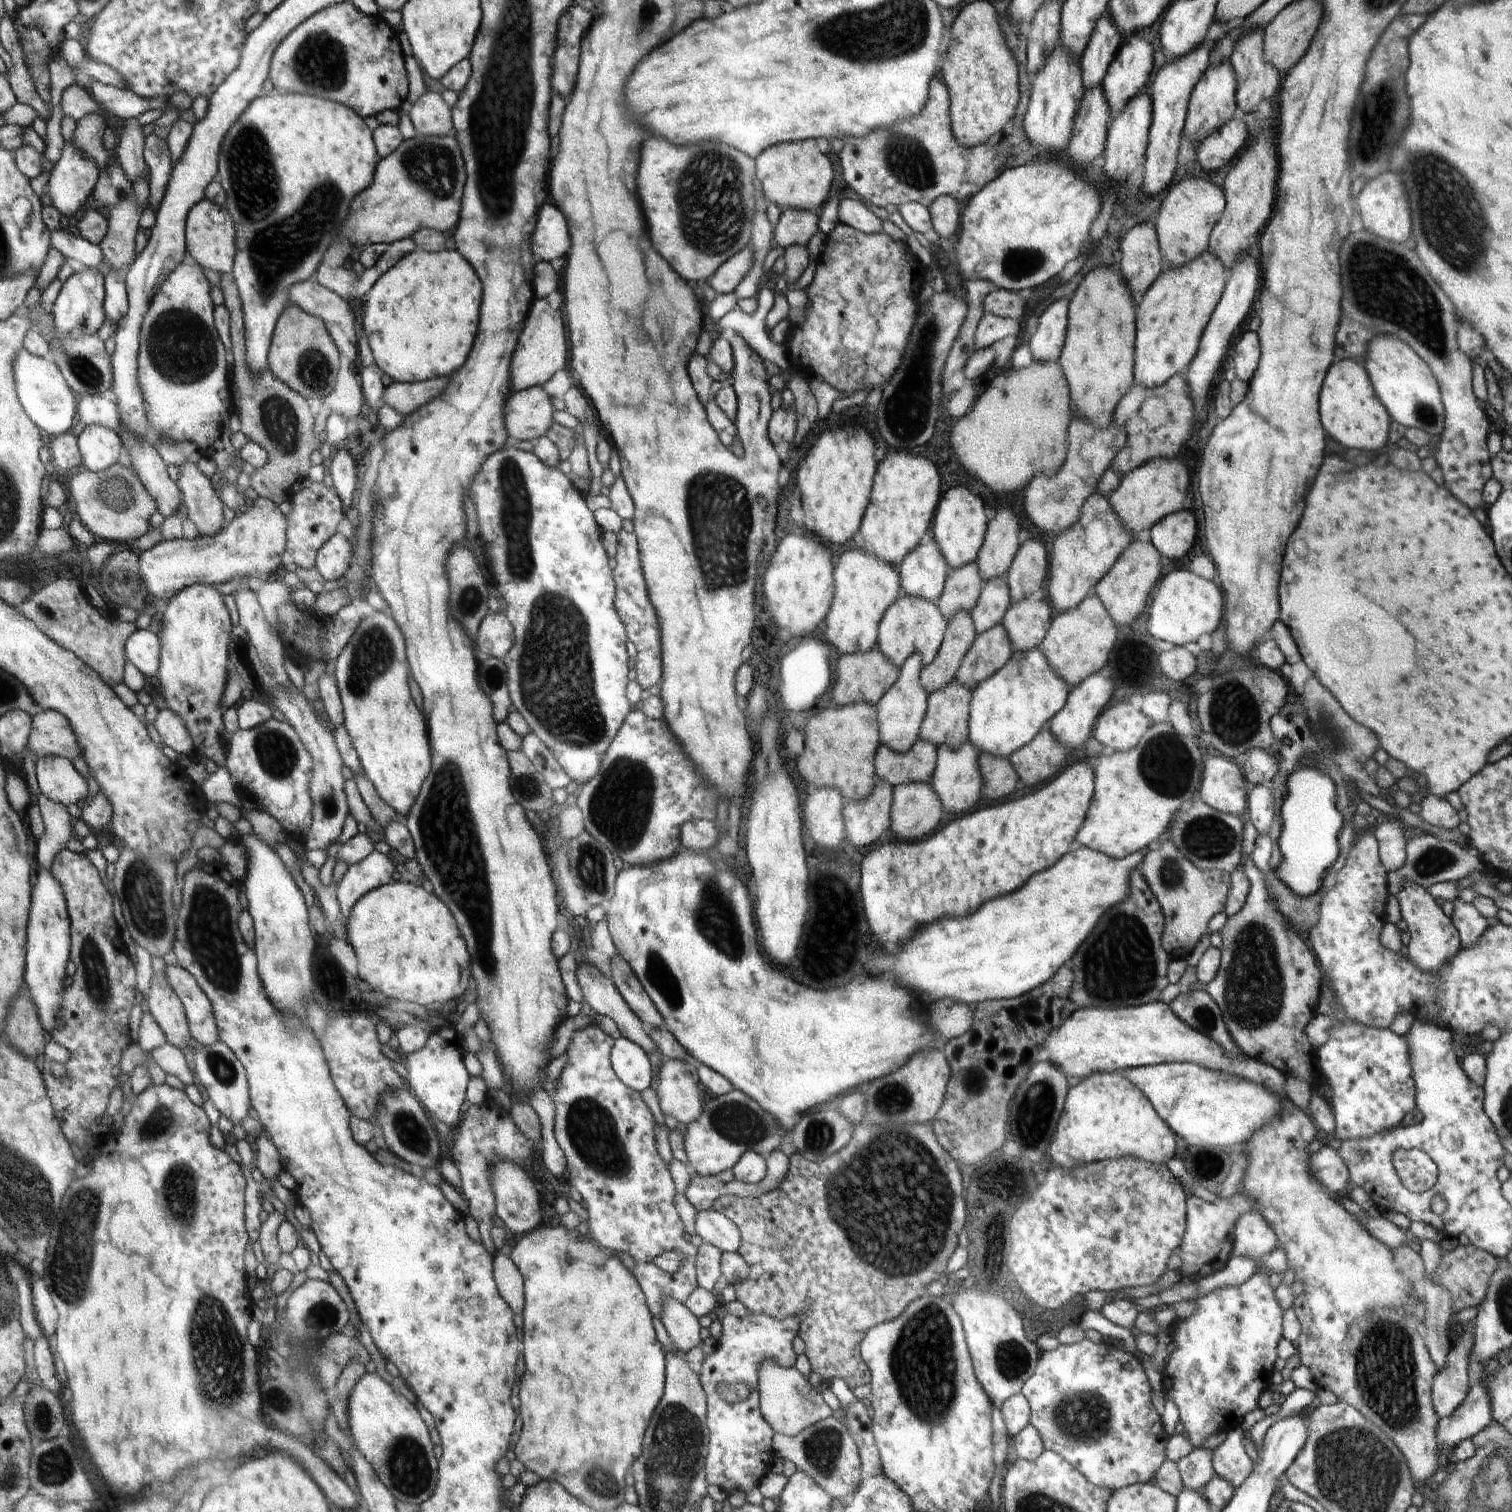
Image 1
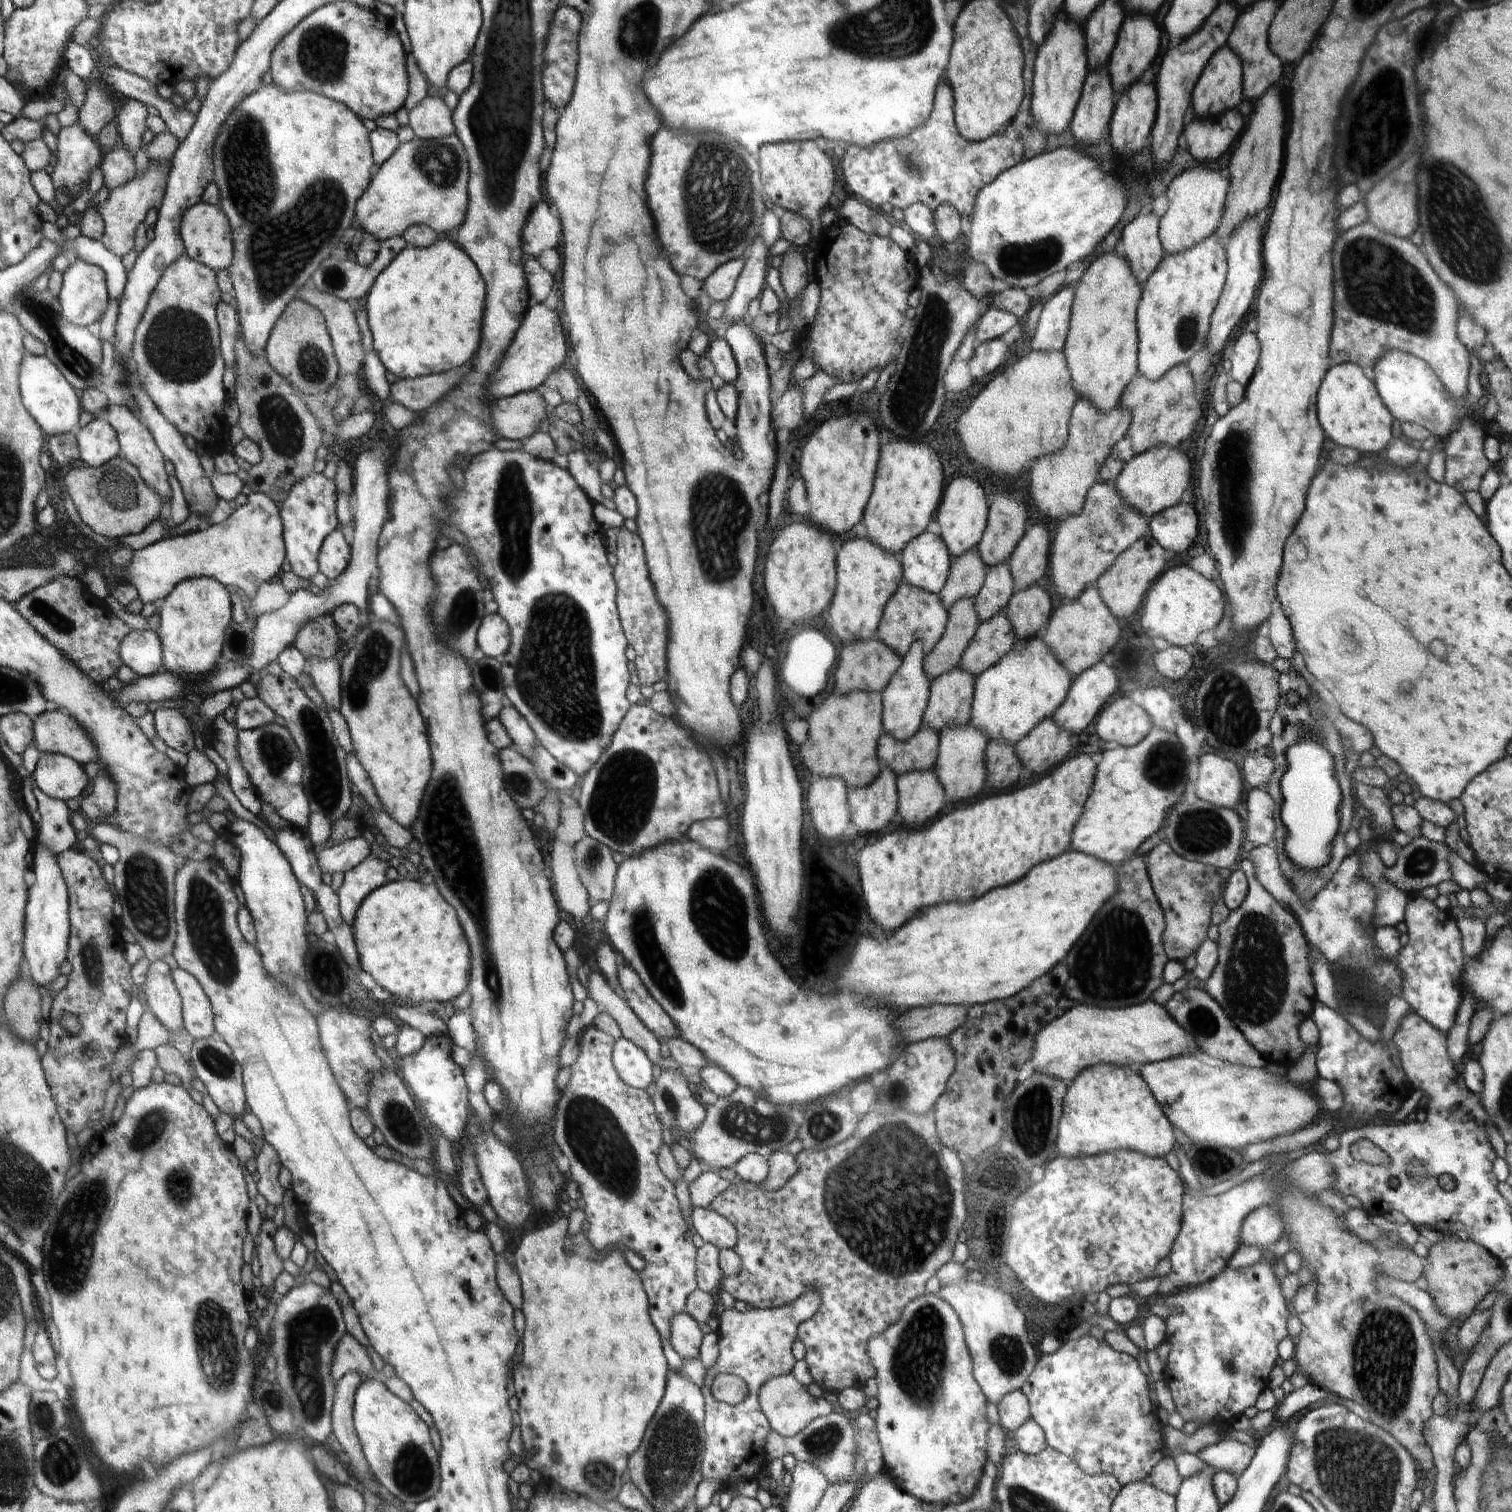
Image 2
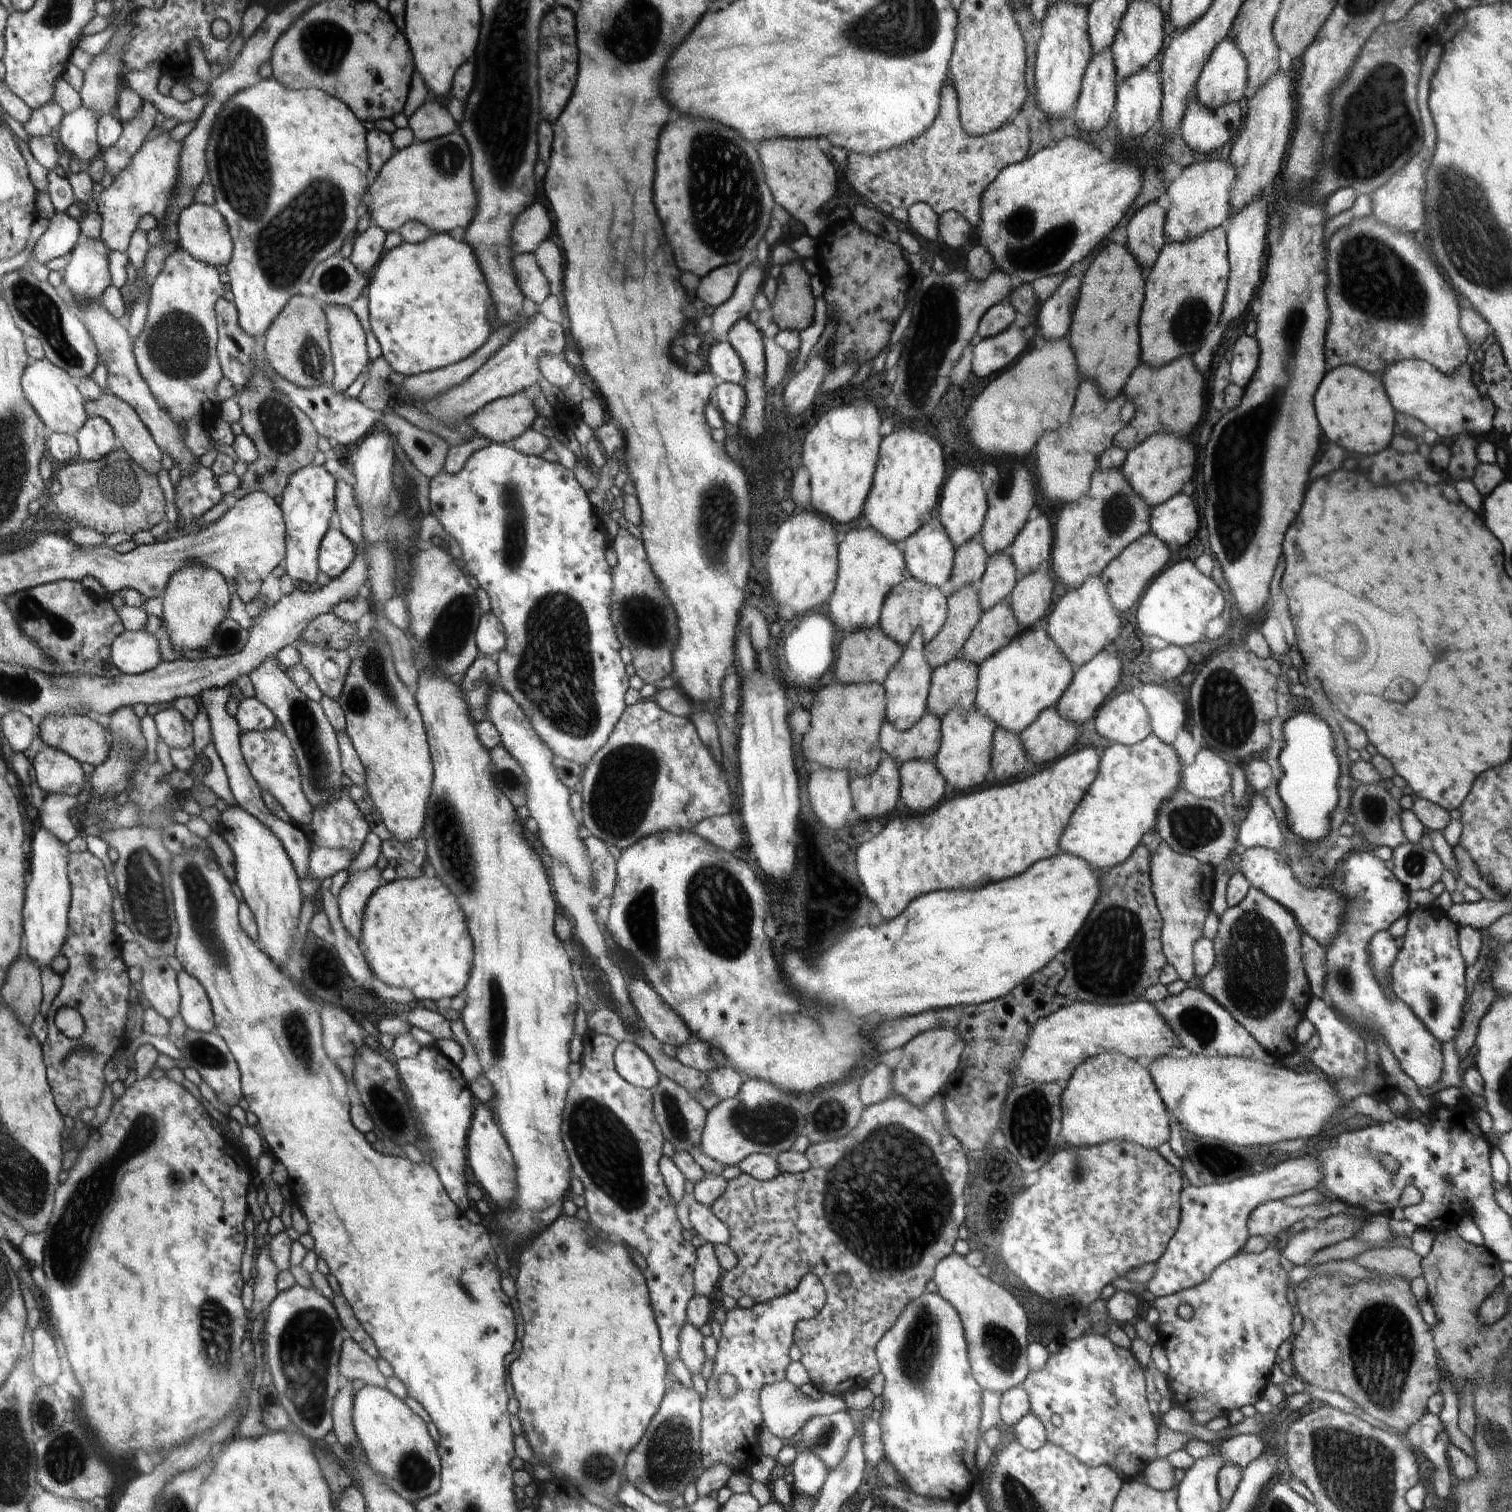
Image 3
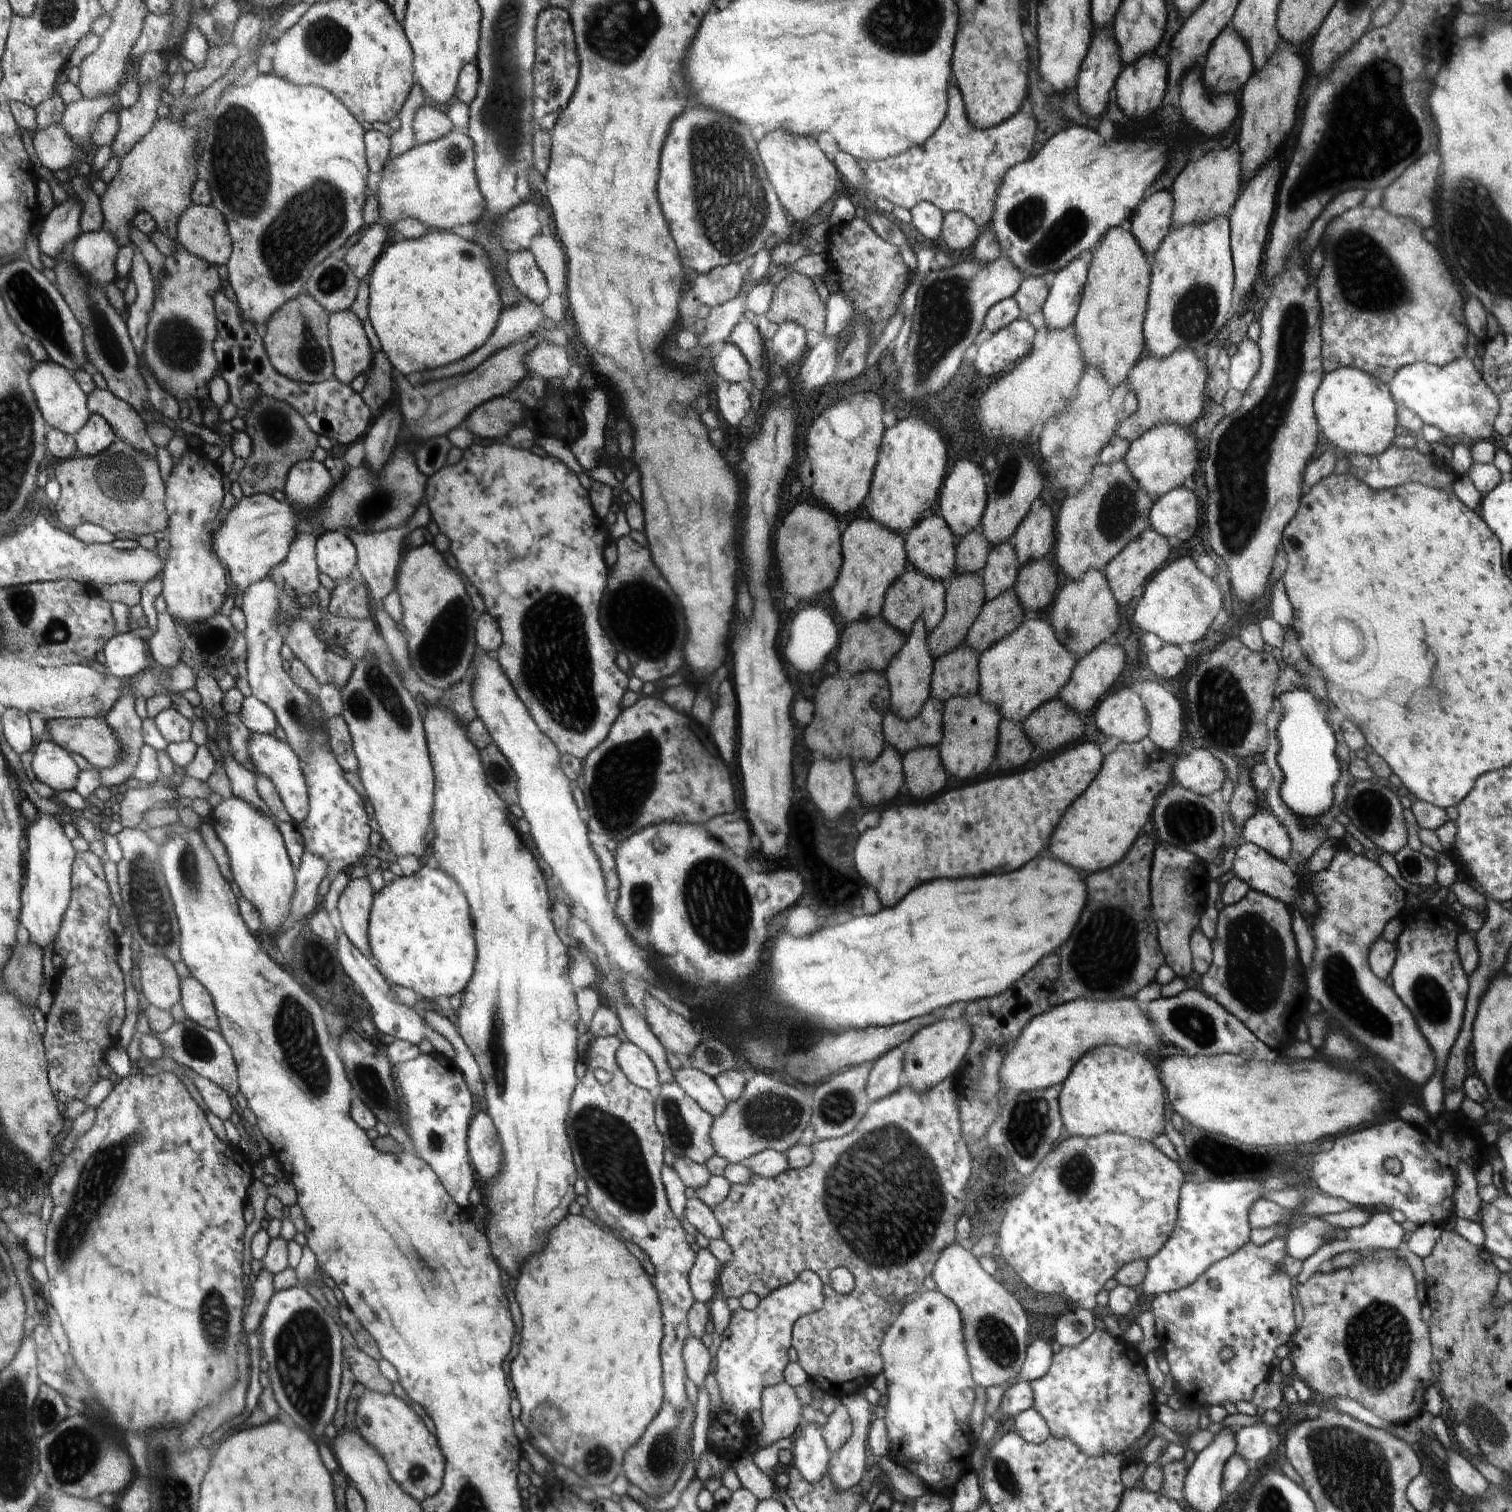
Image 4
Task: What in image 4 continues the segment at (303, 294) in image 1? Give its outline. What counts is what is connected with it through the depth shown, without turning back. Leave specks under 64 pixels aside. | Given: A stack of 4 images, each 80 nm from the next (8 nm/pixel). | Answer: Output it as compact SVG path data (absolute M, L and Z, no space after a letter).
M351 309L330 315L330 344L333 345L334 376L350 384L358 374L366 375L372 364L372 349L362 322Z

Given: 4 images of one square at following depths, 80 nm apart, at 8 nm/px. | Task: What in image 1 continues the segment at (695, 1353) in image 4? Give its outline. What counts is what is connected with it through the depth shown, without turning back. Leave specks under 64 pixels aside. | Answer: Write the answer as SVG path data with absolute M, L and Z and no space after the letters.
M672 1297L665 1300L664 1315L661 1316L661 1321L674 1346L684 1354L701 1342L701 1326L698 1319L684 1303L679 1303Z

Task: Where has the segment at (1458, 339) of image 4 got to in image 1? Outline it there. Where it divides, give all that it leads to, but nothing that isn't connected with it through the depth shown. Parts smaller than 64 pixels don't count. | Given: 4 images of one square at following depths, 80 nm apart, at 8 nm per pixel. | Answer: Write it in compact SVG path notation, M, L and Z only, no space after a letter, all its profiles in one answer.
M1360 230L1358 234L1350 234L1346 238L1338 256L1340 256L1340 268L1342 268L1340 274L1342 274L1344 294L1342 294L1342 302L1340 302L1342 320L1340 320L1340 328L1336 334L1336 348L1334 348L1336 360L1348 358L1364 363L1368 340L1373 340L1376 334L1382 334L1382 330L1396 335L1408 343L1431 368L1445 408L1445 425L1441 432L1438 450L1434 454L1437 466L1442 470L1444 484L1452 492L1452 496L1456 500L1462 500L1462 504L1466 504L1472 512L1476 508L1487 510L1488 506L1484 502L1482 493L1486 481L1493 476L1492 456L1486 442L1490 424L1482 404L1475 397L1473 391L1472 360L1461 351L1457 343L1457 330L1461 323L1456 318L1452 301L1448 300L1448 296L1440 290L1440 286L1424 270L1416 252L1408 250L1404 244L1396 244L1371 232L1366 232L1366 230Z

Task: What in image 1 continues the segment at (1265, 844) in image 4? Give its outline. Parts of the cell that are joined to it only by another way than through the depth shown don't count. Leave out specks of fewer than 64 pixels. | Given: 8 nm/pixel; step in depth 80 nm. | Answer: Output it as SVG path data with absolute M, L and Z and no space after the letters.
M1256 785L1248 792L1245 816L1250 818L1259 835L1267 835L1276 815L1274 806L1275 800L1268 785Z

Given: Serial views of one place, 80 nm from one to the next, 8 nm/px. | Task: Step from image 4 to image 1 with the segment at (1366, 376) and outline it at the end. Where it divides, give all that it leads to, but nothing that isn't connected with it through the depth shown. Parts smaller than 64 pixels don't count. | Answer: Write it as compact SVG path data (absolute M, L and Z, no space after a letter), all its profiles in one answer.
M1348 359L1330 366L1320 392L1320 418L1326 432L1348 448L1378 450L1389 447L1391 416L1374 392L1362 362Z

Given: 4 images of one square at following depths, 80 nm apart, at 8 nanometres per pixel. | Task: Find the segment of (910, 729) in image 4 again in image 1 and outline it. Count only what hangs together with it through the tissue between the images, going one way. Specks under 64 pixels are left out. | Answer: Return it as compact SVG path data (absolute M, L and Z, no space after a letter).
M919 738L907 753L893 752L886 745L877 751L877 773L892 785L928 783L937 763L935 744Z

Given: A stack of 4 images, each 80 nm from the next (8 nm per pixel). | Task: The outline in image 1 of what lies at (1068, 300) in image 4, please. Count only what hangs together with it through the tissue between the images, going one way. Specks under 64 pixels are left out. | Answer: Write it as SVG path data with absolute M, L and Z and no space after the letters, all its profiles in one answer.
M1062 298L1048 306L1038 320L1035 334L1028 338L1034 360L1038 362L1054 362L1058 360L1064 336L1066 336L1066 312L1068 312L1068 298Z

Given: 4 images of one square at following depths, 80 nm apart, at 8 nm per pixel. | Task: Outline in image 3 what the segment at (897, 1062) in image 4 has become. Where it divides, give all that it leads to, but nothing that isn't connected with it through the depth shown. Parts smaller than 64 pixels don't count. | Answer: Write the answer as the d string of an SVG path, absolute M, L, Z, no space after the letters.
M878 1063L871 1070L864 1071L858 1083L858 1094L865 1108L878 1104L891 1094L891 1068Z

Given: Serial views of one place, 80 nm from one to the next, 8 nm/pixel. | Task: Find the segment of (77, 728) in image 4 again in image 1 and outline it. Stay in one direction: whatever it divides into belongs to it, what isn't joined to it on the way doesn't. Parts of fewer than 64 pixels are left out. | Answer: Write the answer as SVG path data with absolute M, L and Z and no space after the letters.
M54 709L45 710L35 716L29 748L39 759L49 755L69 759L82 756L77 732L69 716Z

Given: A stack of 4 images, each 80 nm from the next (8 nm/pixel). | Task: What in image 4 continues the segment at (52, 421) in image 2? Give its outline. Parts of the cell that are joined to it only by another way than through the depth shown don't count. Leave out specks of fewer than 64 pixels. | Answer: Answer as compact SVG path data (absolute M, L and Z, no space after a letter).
M51 360L40 363L32 371L30 382L35 390L38 404L51 428L76 435L92 418L86 407L87 394L78 384L74 373L65 366Z

